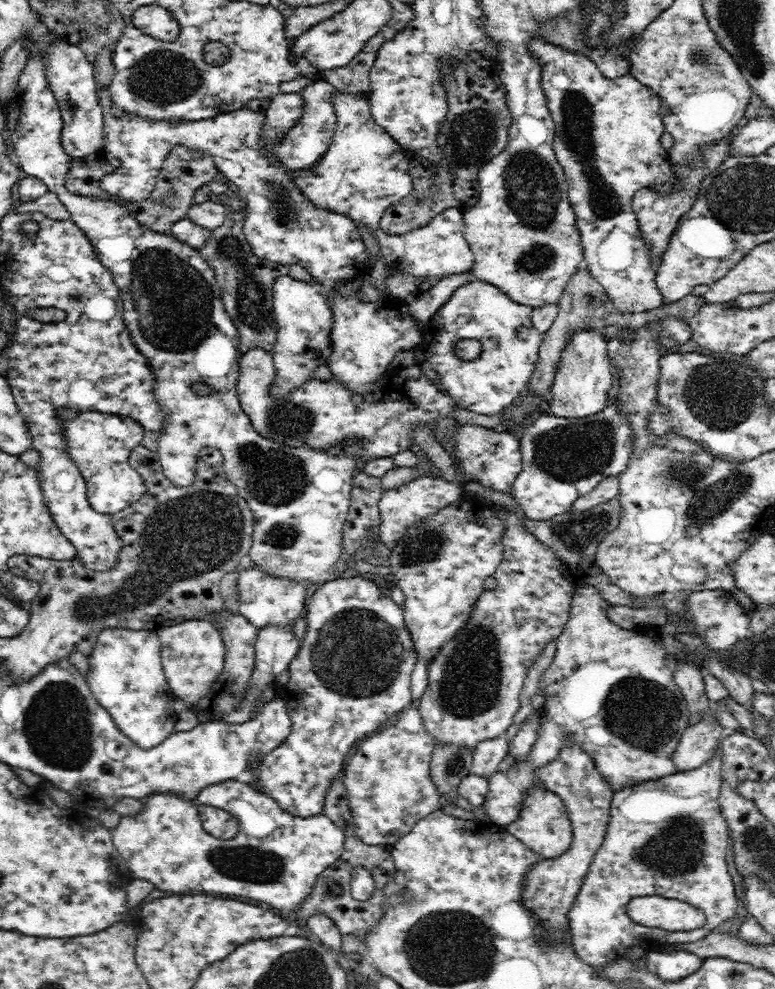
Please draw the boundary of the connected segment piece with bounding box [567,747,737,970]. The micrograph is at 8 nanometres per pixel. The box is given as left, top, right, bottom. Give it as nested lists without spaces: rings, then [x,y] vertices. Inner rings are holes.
[[[718,747],[714,756],[697,769],[676,771],[661,779],[627,786],[614,793],[602,846],[596,852],[576,900],[567,914],[571,943],[576,954],[586,964],[600,970],[603,966],[612,964],[613,960],[624,957],[632,946],[649,953],[662,950],[670,944],[696,942],[734,916],[737,909],[736,890],[726,867],[726,847],[731,839],[728,836],[729,826],[721,813],[718,800],[721,791],[721,766],[722,749]],[[650,895],[678,899],[694,905],[705,912],[706,922],[699,929],[676,933],[639,927],[630,919],[626,906],[630,899]]]

